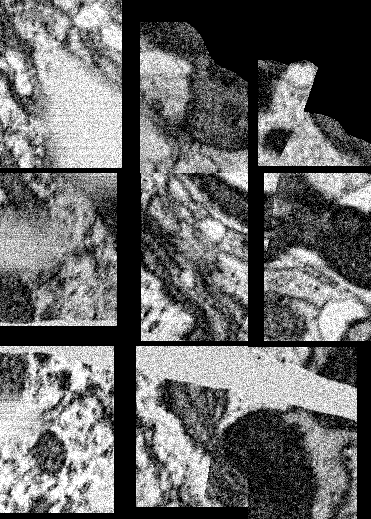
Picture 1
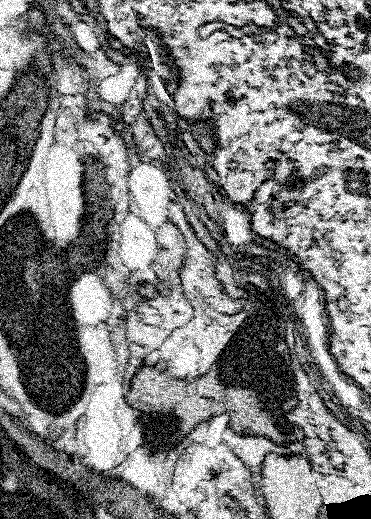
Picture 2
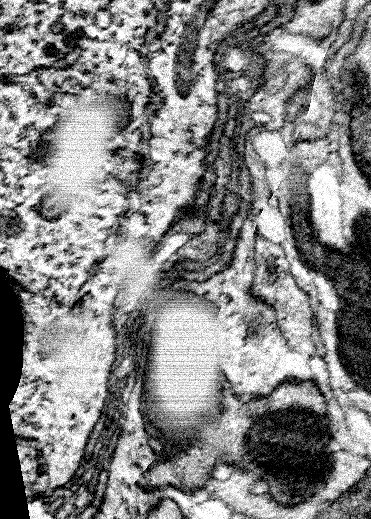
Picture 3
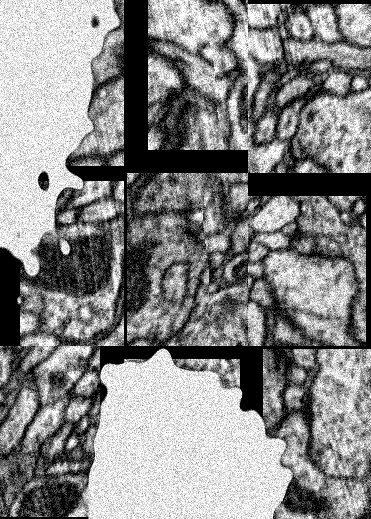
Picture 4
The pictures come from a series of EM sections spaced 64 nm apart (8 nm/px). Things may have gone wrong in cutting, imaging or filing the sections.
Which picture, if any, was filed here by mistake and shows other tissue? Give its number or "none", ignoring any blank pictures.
4

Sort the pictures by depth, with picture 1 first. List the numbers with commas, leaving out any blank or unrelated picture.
1, 3, 2

